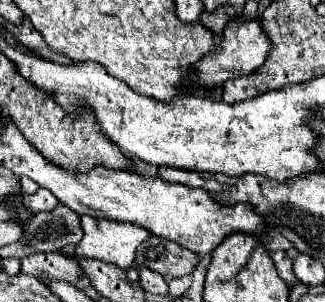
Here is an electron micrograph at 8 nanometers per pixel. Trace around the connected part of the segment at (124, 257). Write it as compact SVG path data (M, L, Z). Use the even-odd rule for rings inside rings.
M92 216L80 218L84 238L76 244L74 254L78 260L102 260L130 270L134 264L136 248L150 238L150 232L136 224L120 224L112 220L96 220Z

